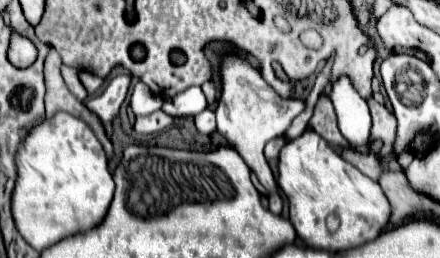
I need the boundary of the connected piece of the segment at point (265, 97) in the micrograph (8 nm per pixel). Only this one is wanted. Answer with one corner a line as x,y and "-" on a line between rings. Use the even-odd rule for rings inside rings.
226,54
222,60
222,96
218,100
216,108
216,130
234,146
234,150
242,156
246,166
258,176
260,184
270,192
270,212
280,214
282,212
282,200
278,194
278,186
274,180
274,174
264,158
264,146
268,140
278,138
286,132
290,122
306,108
304,100
282,100
270,84
264,82
264,78
258,74
256,66
248,64
246,60

